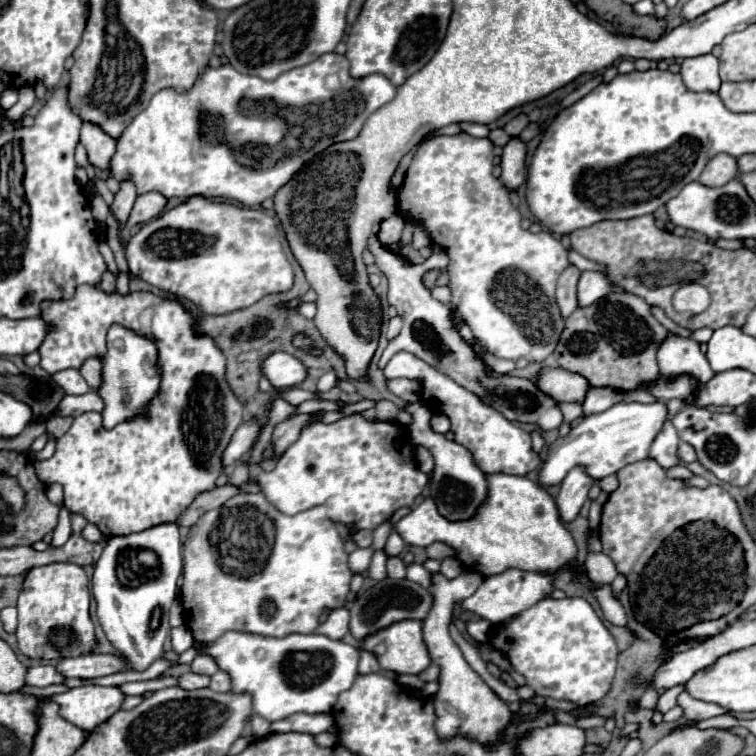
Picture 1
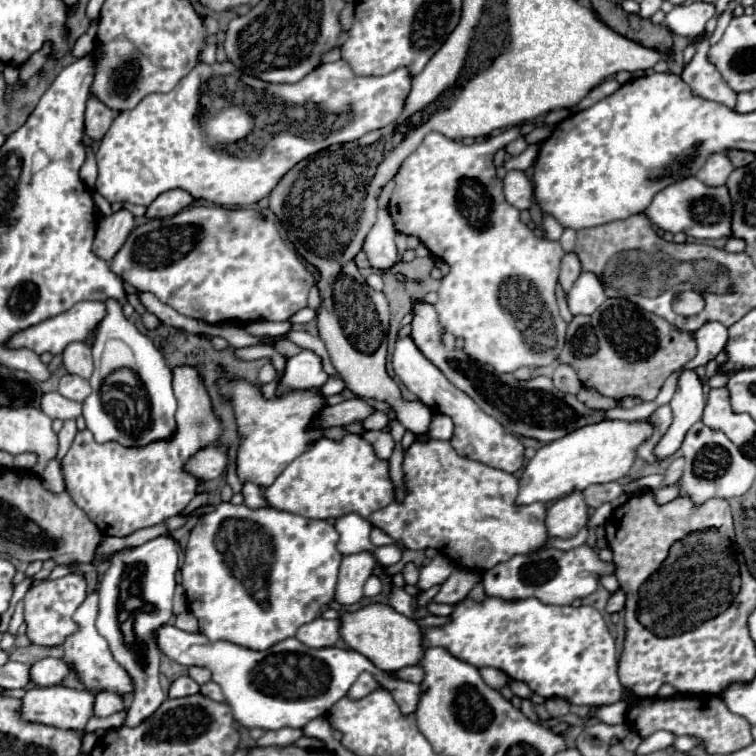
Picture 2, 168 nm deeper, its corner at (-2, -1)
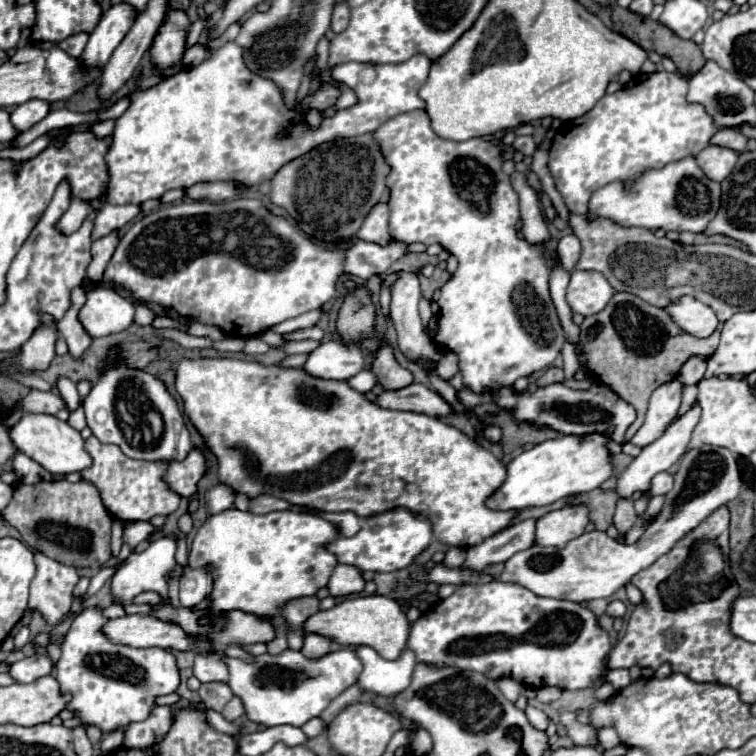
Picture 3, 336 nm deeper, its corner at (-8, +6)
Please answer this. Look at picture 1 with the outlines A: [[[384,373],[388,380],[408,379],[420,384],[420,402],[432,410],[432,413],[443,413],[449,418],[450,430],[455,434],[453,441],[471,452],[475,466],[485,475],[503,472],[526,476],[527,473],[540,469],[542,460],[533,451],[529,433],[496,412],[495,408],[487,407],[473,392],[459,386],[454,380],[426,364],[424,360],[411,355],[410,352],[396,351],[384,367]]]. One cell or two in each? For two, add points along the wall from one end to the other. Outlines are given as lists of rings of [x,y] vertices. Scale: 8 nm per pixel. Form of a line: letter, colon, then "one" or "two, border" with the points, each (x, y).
A: one

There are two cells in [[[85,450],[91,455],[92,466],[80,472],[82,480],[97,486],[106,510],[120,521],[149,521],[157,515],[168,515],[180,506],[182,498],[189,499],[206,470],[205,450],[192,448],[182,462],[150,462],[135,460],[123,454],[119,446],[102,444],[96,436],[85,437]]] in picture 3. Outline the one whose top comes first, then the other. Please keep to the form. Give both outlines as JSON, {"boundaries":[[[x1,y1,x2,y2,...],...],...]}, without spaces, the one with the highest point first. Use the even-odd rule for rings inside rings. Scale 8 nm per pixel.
{"boundaries":[[[96,436,85,437,85,450,91,455,92,466,80,472,82,480,97,486,106,510,120,521,149,521,157,515,168,515,180,506,182,497,163,482,168,462,135,460,123,454,119,446,102,444]],[[198,447,192,448,187,458,182,462,168,462,163,482,179,497,189,499,196,493,197,483,205,473,205,457,205,450]]]}

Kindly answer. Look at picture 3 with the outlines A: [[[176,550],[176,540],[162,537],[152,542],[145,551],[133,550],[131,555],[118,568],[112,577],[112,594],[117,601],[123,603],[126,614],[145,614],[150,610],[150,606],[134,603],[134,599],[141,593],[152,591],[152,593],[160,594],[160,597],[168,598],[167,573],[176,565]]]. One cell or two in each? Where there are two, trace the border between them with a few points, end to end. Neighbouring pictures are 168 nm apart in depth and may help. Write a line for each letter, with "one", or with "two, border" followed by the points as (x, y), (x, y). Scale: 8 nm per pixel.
A: one

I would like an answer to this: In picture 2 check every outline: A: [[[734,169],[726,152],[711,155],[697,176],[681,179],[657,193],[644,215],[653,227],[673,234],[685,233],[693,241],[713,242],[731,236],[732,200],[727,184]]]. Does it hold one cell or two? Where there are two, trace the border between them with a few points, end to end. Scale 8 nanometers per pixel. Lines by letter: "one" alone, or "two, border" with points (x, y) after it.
A: two, border (697, 176), (699, 180), (710, 186), (726, 185)

